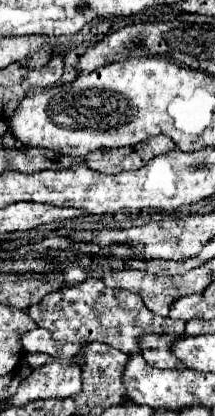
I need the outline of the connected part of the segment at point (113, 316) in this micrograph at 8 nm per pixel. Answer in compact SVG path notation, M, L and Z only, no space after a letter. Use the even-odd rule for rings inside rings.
M95 278L47 294L41 302L33 304L27 310L27 314L35 320L39 328L49 330L51 336L59 342L79 342L79 344L105 342L125 352L127 356L139 354L137 338L143 334L171 334L171 336L185 334L183 320L161 318L149 312L137 294L117 290L117 288L107 288L101 280Z

